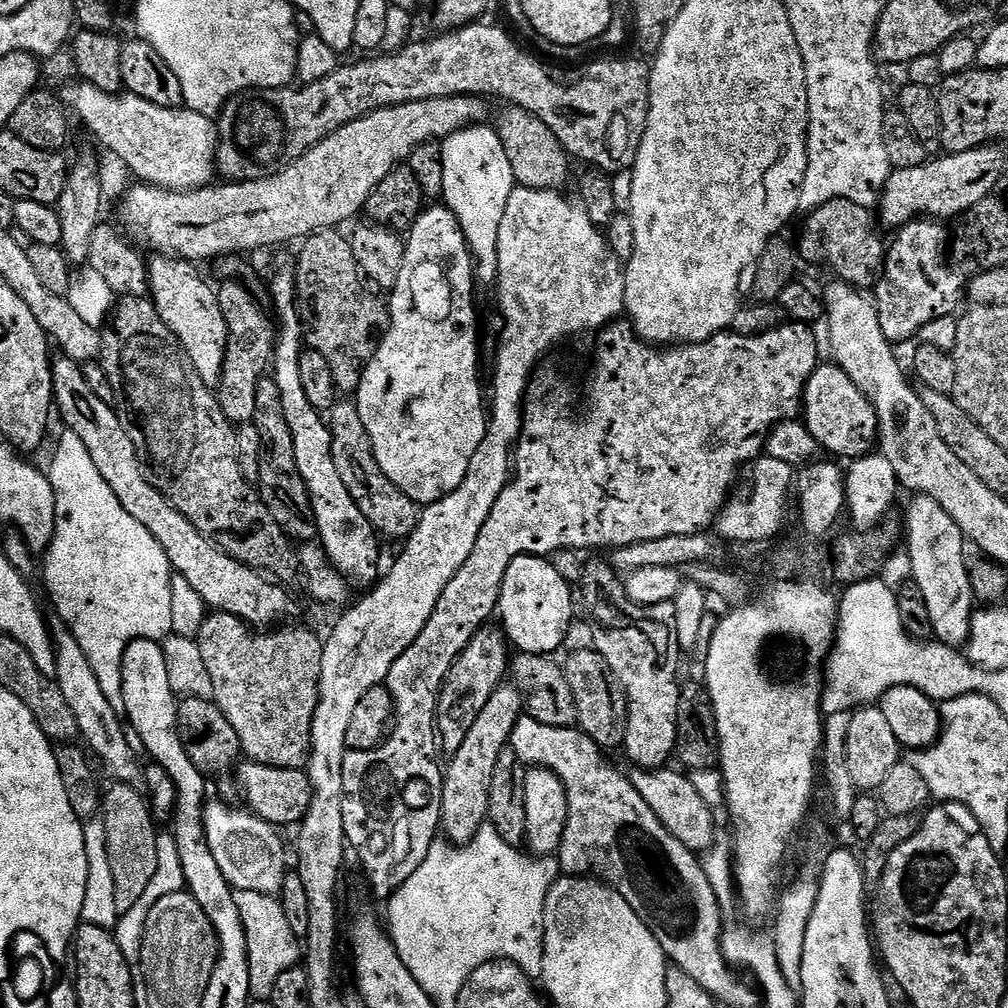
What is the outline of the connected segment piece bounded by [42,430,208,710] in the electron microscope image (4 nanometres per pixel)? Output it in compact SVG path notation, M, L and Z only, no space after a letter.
M64 430L61 433L56 453L52 456L52 465L46 468L54 490L56 533L43 557L42 572L44 568L44 580L48 583L48 592L56 607L55 615L68 625L74 638L78 638L78 646L86 650L86 658L90 658L90 666L94 666L94 674L102 685L102 694L106 694L110 706L120 710L124 707L122 662L128 647L135 640L160 642L173 633L195 639L208 615L208 607L186 578L173 573L154 534L150 534L142 522L137 522L132 515L126 514L126 510L122 510L122 502L114 498L114 490L110 490L110 486L106 486L106 478L98 474L98 466L94 466L82 438L78 438L76 432Z

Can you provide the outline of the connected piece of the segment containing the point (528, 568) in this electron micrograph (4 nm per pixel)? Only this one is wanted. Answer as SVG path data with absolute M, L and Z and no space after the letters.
M519 556L510 562L510 570L506 570L506 578L500 583L500 606L498 620L501 620L502 631L510 641L513 649L529 652L535 656L552 654L552 651L564 640L568 627L572 624L572 592L573 585L566 583L554 570L551 559L543 556Z

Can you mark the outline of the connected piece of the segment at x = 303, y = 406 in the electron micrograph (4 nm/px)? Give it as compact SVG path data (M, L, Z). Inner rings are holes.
M290 255L276 260L272 281L268 288L272 291L272 304L280 319L280 328L275 329L275 351L271 367L275 370L274 379L278 394L282 394L282 414L286 414L286 426L290 426L294 438L294 462L298 462L298 474L306 482L310 502L316 519L318 543L328 556L328 560L338 569L349 585L368 584L372 586L382 575L380 568L381 537L376 527L358 510L358 502L350 498L350 490L342 482L342 477L334 463L334 442L328 421L310 401L302 386L302 374L298 370L301 354L306 350L304 324L300 321L300 305L296 299L296 262Z

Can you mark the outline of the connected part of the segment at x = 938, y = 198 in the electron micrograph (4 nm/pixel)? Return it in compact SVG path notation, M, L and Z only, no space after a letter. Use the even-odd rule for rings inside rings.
M986 144L966 152L940 154L922 166L897 168L888 176L878 205L878 220L885 229L899 230L911 220L924 217L948 222L951 216L963 217L978 202L993 195L1004 176L1004 152L996 144Z

